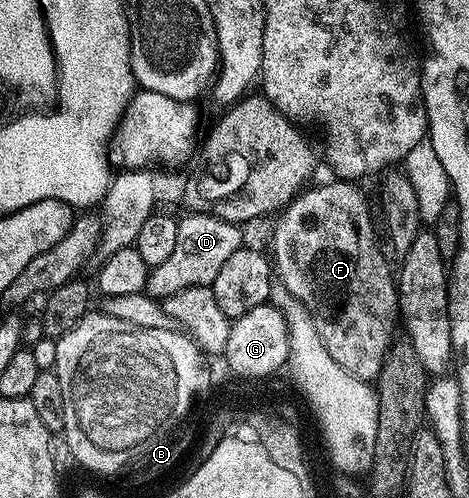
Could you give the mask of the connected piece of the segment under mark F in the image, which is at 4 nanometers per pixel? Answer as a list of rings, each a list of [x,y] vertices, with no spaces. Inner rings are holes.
[[[337,178],[331,179],[331,181],[331,184],[322,184],[319,188],[307,187],[305,190],[299,191],[296,198],[290,200],[285,205],[285,208],[280,214],[282,218],[274,230],[272,266],[276,271],[277,277],[279,274],[287,290],[294,295],[291,297],[303,302],[312,309],[314,325],[317,326],[320,338],[324,342],[324,350],[328,350],[328,354],[332,354],[332,362],[336,362],[344,370],[348,370],[348,374],[352,374],[356,378],[367,382],[374,382],[377,381],[380,370],[384,366],[391,344],[395,343],[396,340],[396,336],[394,336],[394,324],[396,328],[396,321],[399,319],[396,276],[393,271],[390,273],[390,264],[386,261],[387,253],[385,251],[382,253],[378,249],[377,242],[374,241],[374,224],[370,221],[370,210],[366,206],[366,200],[362,197],[361,190],[358,189],[359,185],[349,180],[340,180]]]

